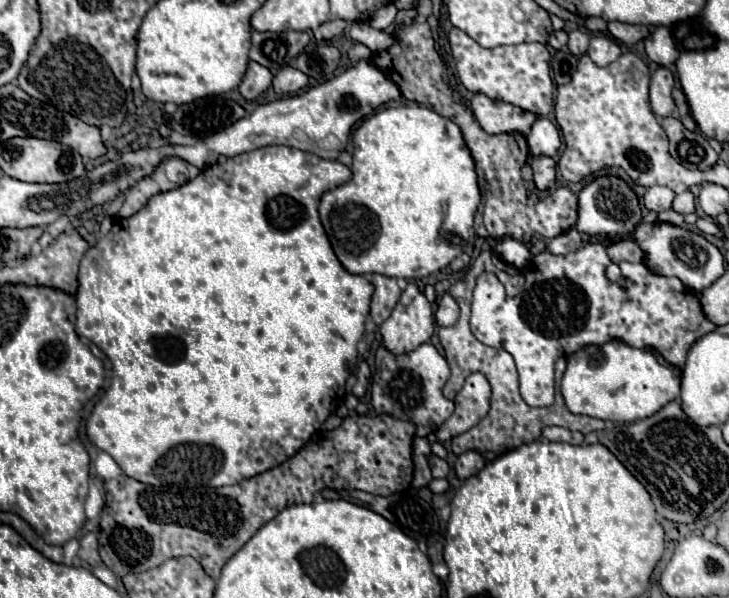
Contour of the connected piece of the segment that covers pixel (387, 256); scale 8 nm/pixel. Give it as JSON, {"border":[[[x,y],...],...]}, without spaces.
{"border":[[[414,101],[385,108],[363,120],[353,134],[353,178],[323,194],[323,228],[351,274],[383,274],[419,280],[461,256],[481,200],[473,156],[455,122]]]}

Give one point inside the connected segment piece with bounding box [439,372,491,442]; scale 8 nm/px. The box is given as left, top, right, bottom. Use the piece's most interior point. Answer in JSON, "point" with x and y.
{"point":[472,403]}

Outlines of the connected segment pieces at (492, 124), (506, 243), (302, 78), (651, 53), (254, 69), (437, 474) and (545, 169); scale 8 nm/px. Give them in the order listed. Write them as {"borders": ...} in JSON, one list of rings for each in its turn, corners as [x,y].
{"borders":[[[[475,94],[471,100],[471,108],[477,122],[487,134],[501,134],[501,132],[527,134],[531,130],[531,124],[537,120],[533,112],[525,112],[513,104],[495,102],[485,94]]],[[[503,236],[501,240],[497,240],[497,254],[515,268],[525,268],[531,260],[529,248],[511,236]]],[[[285,66],[273,78],[273,88],[275,88],[277,96],[289,96],[289,94],[303,90],[307,86],[307,82],[309,80],[301,70],[297,70],[293,66]]],[[[667,26],[653,28],[653,32],[645,38],[645,52],[647,52],[649,60],[653,60],[659,66],[667,66],[667,68],[671,64],[675,64],[675,60],[679,56]]],[[[249,62],[245,78],[239,84],[239,92],[243,94],[245,100],[255,100],[259,94],[263,94],[271,86],[271,78],[273,76],[265,66],[257,62]]],[[[435,454],[429,456],[429,468],[431,468],[431,472],[433,472],[433,478],[445,478],[447,472],[449,472],[447,462],[445,462],[443,458],[435,456]]],[[[537,156],[527,160],[529,166],[533,168],[533,180],[539,190],[553,190],[557,186],[557,164],[553,158],[547,156]]]]}

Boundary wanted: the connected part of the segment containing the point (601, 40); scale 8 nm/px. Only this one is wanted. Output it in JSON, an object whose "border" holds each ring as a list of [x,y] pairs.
{"border":[[[599,33],[592,35],[589,44],[589,50],[587,50],[587,56],[597,64],[597,66],[607,66],[611,64],[613,60],[617,60],[621,54],[621,48],[619,44],[609,38],[609,36]]]}

